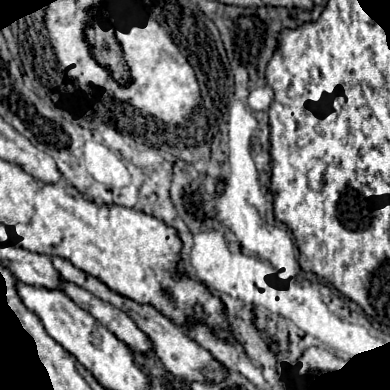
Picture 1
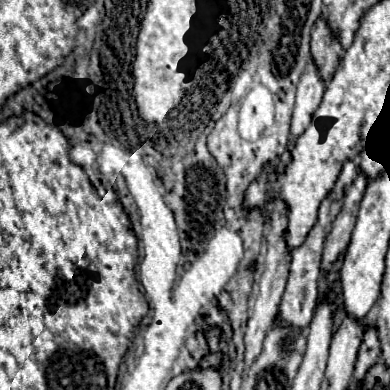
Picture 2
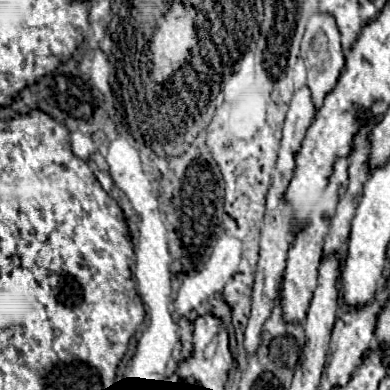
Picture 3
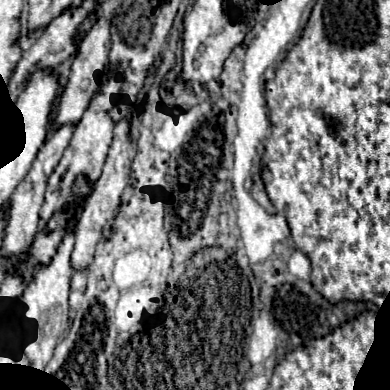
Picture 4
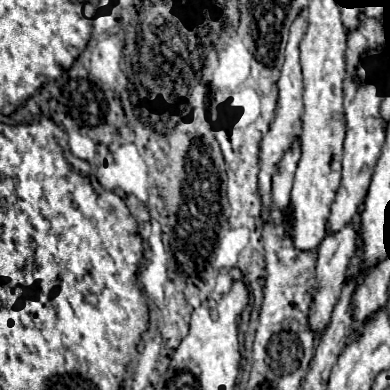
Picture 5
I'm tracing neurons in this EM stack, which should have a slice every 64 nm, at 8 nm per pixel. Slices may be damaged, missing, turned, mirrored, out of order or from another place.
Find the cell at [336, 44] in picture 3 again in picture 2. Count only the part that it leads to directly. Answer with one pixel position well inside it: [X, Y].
[325, 49]

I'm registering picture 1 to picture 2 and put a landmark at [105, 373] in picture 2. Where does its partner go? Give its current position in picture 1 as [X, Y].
[372, 302]

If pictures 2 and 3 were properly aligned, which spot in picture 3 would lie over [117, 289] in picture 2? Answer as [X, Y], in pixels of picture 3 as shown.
[113, 296]

